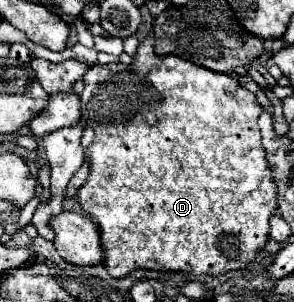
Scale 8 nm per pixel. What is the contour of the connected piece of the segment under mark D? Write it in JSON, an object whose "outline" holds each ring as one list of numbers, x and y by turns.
{"outline":[[153,31,147,33,147,37,139,43,137,53,133,55,131,65,123,63,111,63,111,65,93,65,83,75,85,89,81,93,81,119,107,119,101,125,93,125,95,129,95,141,87,147,87,161,89,161,89,177,81,185,77,197,81,207,91,215,91,219,97,223,101,231,101,243,103,243,103,255,105,255,105,267,117,269,115,277,119,277,121,271,131,273,133,269,157,269,157,271,193,271,195,275,221,275,231,269,243,269,249,261,255,259,255,253,265,245,269,235,269,219,277,211,275,201,275,185,271,181,271,171,263,153,261,145,261,133,259,133,259,113,263,107,255,99,255,95,239,85,237,79,231,75,215,73,211,69,203,69,191,61,183,61,175,55,157,55,155,49]]}

